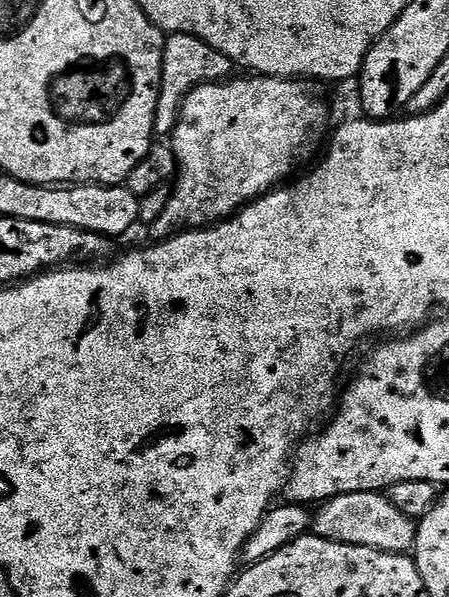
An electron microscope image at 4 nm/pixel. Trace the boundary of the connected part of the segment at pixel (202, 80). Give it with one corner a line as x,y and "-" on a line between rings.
169,33
162,59
162,81
154,119
155,133
162,138
169,137
178,124
178,112
182,109
187,94
201,84
215,84
219,80
227,79
233,73
230,71
235,71
235,68
236,65
230,61
228,54
220,54
220,50
208,46
208,42
192,34

